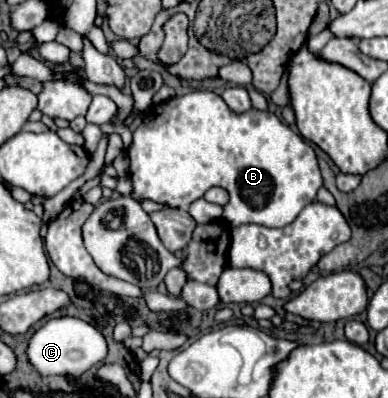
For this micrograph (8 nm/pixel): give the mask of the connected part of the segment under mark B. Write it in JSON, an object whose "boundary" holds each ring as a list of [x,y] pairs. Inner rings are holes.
{"boundary":[[[192,91],[158,105],[150,105],[144,111],[142,125],[134,131],[128,155],[132,161],[132,197],[136,201],[152,199],[176,209],[188,209],[188,205],[200,199],[210,187],[224,187],[230,193],[230,201],[224,207],[220,221],[230,227],[244,223],[284,227],[292,223],[308,203],[316,201],[316,191],[322,187],[316,153],[298,133],[294,133],[270,111],[250,109],[246,113],[234,113],[224,99],[212,91]]]}

